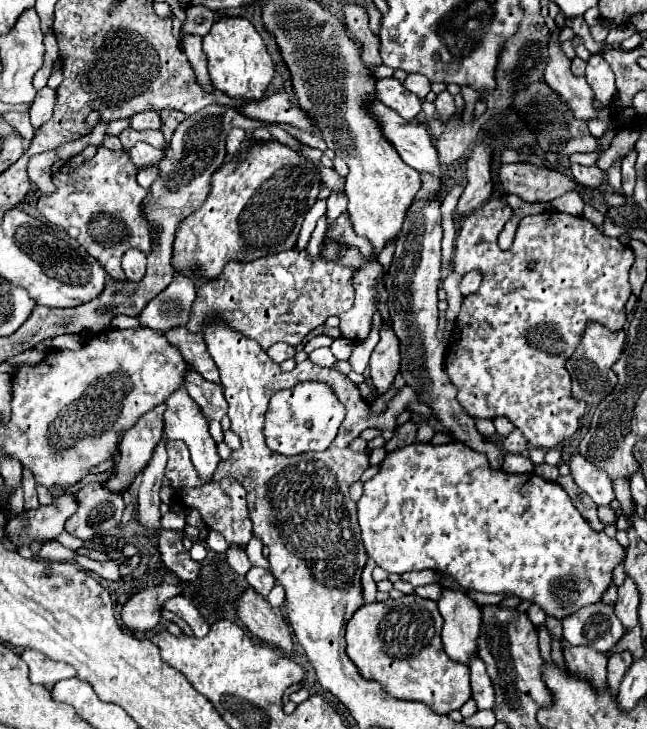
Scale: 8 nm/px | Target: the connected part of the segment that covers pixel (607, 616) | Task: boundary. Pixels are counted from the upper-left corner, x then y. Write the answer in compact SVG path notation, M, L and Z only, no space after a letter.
M595 603L595 605L587 605L585 609L579 609L577 613L569 615L563 621L563 637L567 639L569 645L587 645L593 647L595 651L607 653L609 649L615 647L615 643L623 637L625 629L621 625L621 621L615 617L613 607L605 605L605 603Z

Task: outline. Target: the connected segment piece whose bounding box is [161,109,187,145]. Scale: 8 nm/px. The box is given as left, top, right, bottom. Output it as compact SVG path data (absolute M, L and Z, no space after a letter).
M165 109L163 113L161 113L161 131L163 131L163 135L167 137L167 145L169 145L169 139L171 139L171 135L173 135L173 131L175 131L175 127L185 119L187 115L185 113L175 113L175 109Z

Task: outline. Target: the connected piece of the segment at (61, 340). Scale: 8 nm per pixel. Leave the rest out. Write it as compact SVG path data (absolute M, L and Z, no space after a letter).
M65 333L57 339L53 339L53 345L59 345L59 347L65 347L65 349L79 349L83 345L83 339L81 335L71 335L71 333Z

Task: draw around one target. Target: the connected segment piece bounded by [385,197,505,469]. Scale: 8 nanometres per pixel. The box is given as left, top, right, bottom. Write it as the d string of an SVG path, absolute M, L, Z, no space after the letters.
M427 199L427 201L413 201L409 213L407 213L407 221L403 223L403 229L399 233L399 239L395 243L395 257L391 261L391 267L387 269L385 275L385 289L389 293L387 299L387 307L389 307L389 317L391 317L391 327L401 343L401 373L405 377L405 383L413 389L419 391L419 397L423 399L423 403L427 403L435 413L437 419L445 425L445 429L461 443L469 445L475 451L483 451L489 461L491 467L497 469L503 465L503 449L491 441L485 441L485 437L475 429L473 419L463 411L463 407L459 405L459 401L455 399L457 389L451 385L447 373L445 373L445 345L443 341L437 339L437 323L439 323L439 309L437 309L437 289L441 285L441 211L439 211L439 199Z

